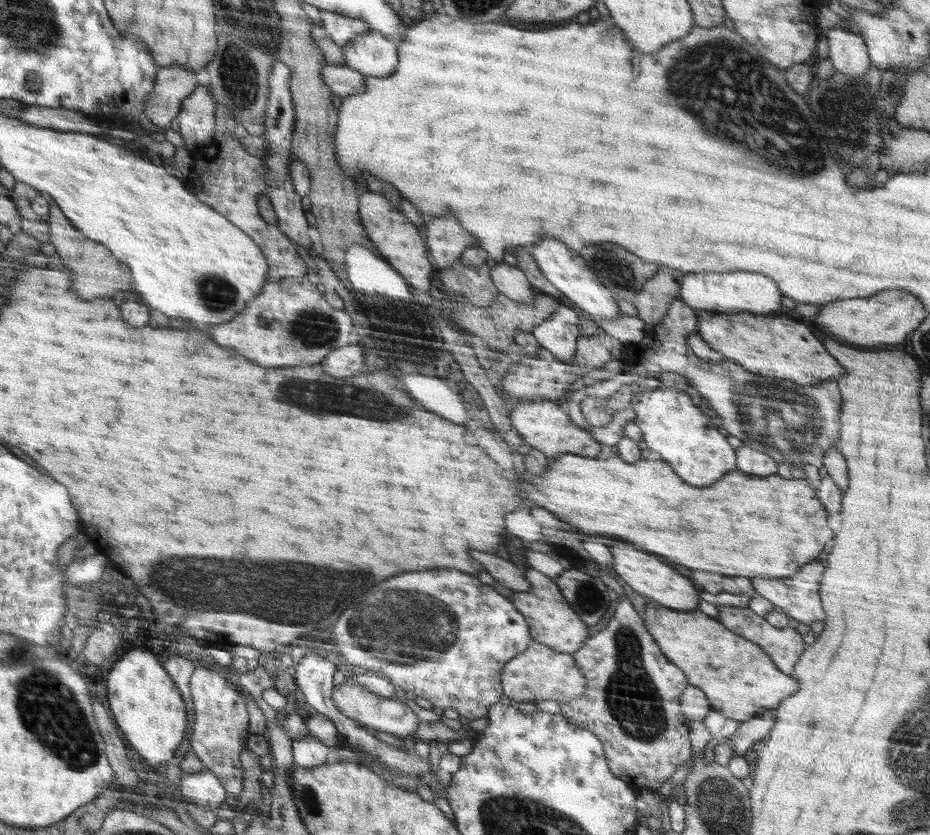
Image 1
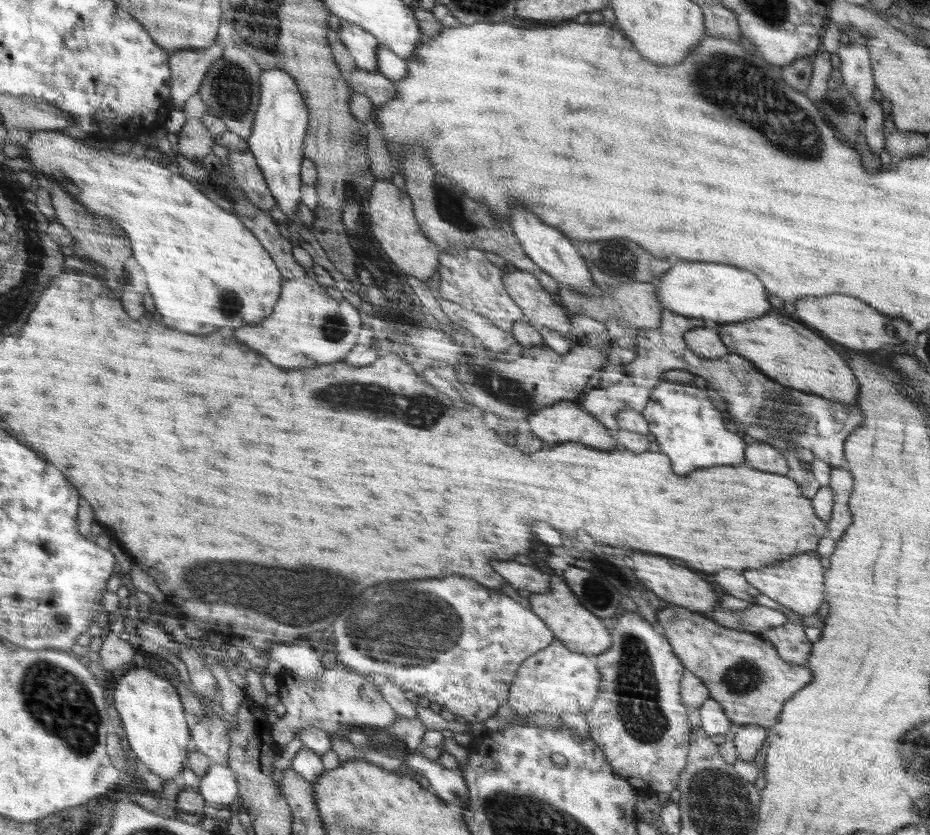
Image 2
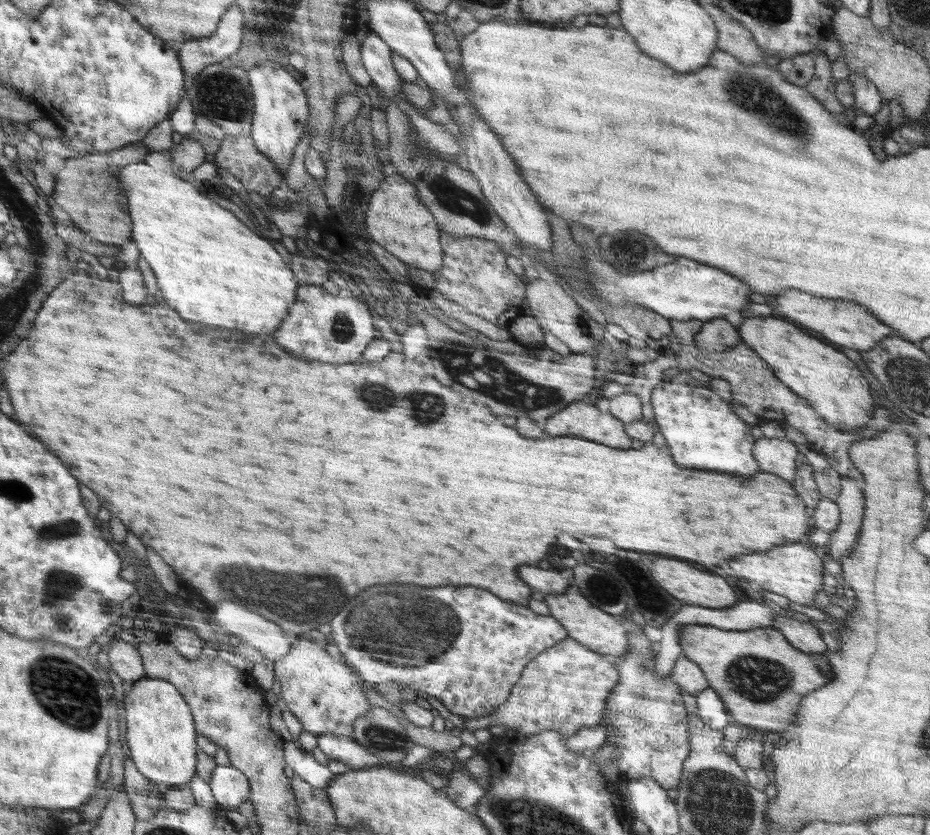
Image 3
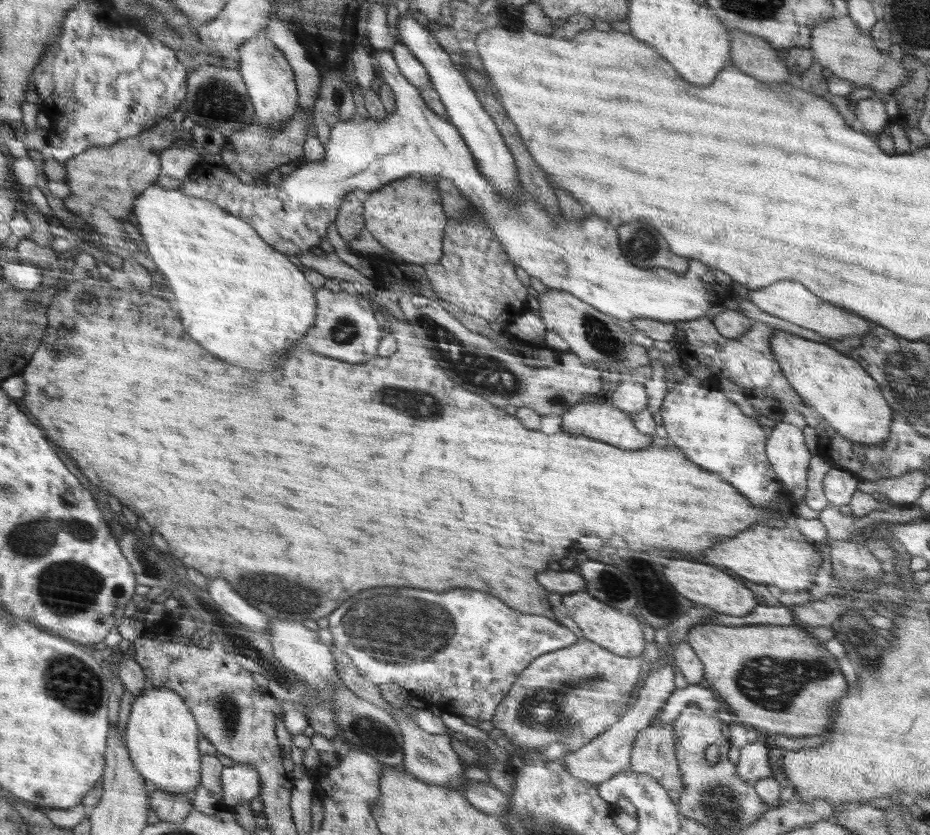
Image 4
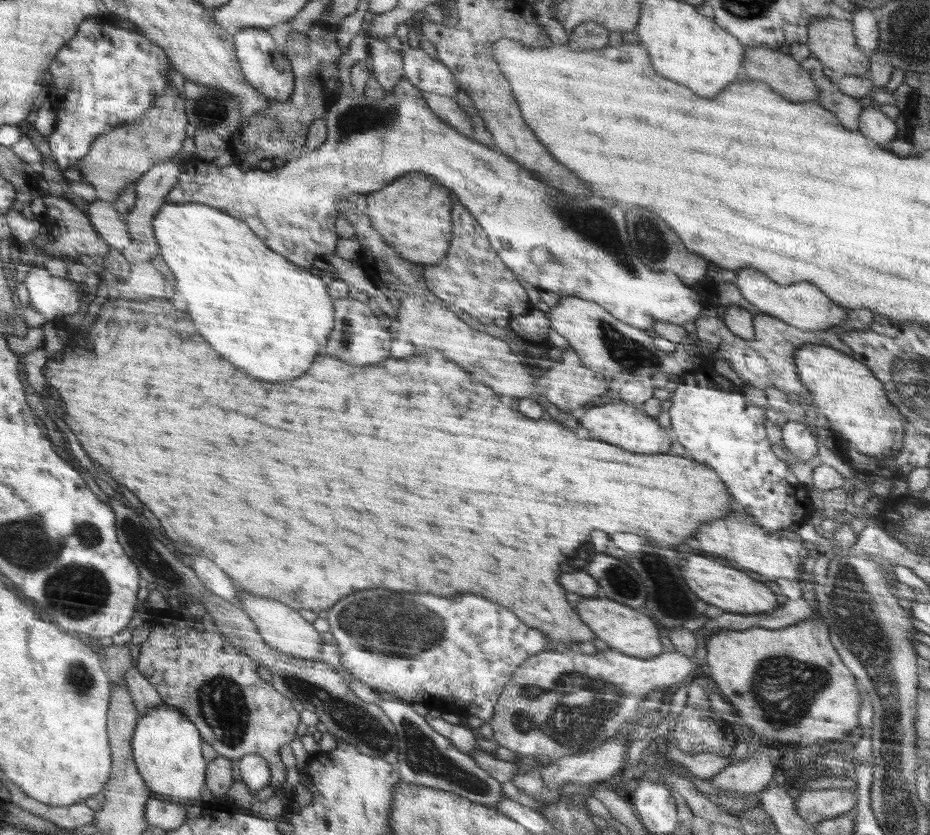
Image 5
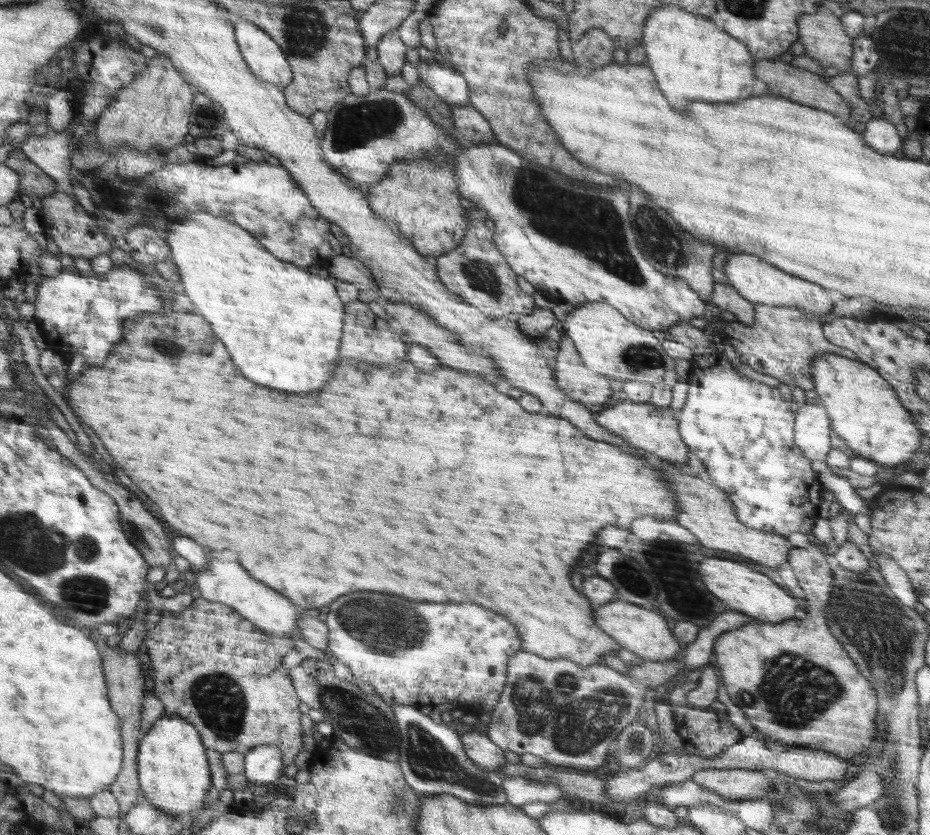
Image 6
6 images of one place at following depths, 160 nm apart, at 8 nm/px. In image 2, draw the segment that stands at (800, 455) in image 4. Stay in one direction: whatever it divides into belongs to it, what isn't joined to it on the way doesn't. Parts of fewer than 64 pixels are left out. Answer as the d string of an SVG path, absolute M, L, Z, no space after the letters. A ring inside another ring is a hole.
M768 442L750 444L750 450L746 450L746 464L771 474L786 475L789 470L784 455Z

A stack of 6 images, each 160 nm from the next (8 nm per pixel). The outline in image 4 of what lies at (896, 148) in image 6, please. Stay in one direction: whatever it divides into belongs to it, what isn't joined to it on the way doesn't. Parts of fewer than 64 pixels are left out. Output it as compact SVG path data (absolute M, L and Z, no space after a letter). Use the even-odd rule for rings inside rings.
M880 94L861 100L853 107L864 132L870 135L880 134L892 121L887 115L885 101Z

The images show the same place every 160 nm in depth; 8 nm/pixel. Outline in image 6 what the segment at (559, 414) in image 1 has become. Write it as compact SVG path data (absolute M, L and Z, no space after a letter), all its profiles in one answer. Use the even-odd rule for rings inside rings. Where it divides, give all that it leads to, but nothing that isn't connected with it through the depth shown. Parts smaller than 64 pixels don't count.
M626 399L621 404L617 403L612 408L602 408L602 410L604 412L596 416L597 423L602 428L621 436L635 448L641 448L686 469L689 460L689 446L681 438L680 421L670 408L658 410L652 404L631 402Z

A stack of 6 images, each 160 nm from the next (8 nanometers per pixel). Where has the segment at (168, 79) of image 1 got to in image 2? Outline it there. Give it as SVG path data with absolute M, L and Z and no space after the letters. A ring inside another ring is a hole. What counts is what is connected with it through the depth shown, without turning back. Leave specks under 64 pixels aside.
M213 44L209 48L170 54L167 65L172 71L172 96L169 100L172 110L179 110L191 96L199 92L205 74L213 62L222 56L225 48L223 44Z

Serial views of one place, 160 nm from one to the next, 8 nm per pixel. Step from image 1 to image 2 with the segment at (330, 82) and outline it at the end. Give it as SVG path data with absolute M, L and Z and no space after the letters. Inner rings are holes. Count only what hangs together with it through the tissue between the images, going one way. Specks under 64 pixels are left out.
M354 69L345 76L345 83L356 94L363 94L374 106L391 101L397 95L393 82L378 71L364 69Z

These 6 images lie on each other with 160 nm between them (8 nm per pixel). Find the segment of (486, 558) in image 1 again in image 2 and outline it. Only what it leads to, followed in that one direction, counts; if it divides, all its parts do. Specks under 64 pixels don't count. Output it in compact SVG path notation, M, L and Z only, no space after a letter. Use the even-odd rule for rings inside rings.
M496 560L494 570L498 570L502 574L502 578L506 578L512 588L520 588L538 594L549 591L549 574L542 573L537 568L530 568L530 566L518 564L518 562L500 562L500 560Z

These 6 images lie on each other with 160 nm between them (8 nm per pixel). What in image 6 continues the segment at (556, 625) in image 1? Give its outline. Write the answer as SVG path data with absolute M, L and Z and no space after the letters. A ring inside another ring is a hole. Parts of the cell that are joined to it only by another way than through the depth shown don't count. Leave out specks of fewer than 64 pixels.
M621 600L608 602L594 612L594 622L606 634L616 639L620 646L631 650L646 661L667 661L674 659L674 652L680 652L680 640L674 640L674 634L670 634L666 620L660 614L650 612L637 604Z

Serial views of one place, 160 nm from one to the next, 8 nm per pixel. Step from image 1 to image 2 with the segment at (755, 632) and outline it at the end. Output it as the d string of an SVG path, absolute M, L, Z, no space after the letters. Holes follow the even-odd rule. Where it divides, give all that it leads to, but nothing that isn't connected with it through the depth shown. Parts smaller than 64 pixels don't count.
M788 622L782 626L760 631L758 635L774 645L778 656L784 659L784 662L804 665L813 649L813 643L806 638L802 624Z

